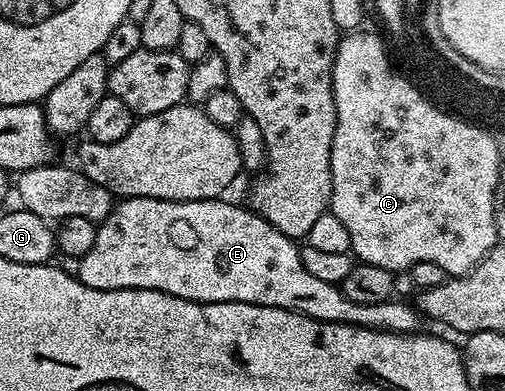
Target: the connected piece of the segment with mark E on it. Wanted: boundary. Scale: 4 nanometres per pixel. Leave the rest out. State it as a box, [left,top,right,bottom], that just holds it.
[77,198,423,334]

